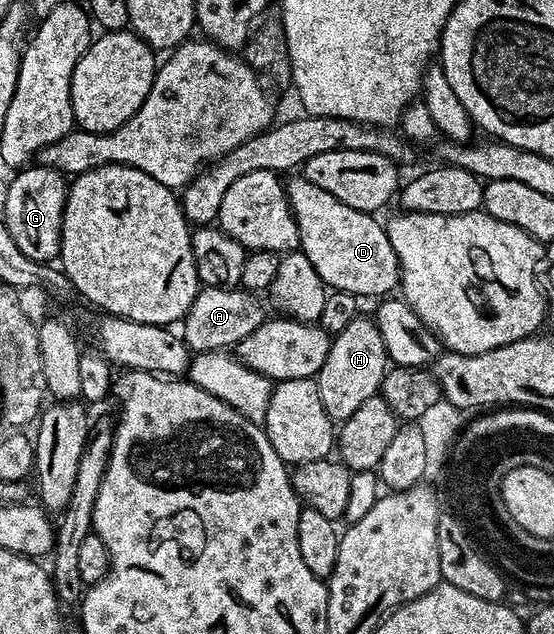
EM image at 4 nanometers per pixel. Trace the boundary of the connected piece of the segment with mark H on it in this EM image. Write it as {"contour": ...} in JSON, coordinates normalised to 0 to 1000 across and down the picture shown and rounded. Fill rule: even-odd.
{"contour":[[[644,495],[614,524],[599,530],[596,558],[581,571],[581,584],[569,593],[574,621],[581,621],[581,640],[601,666],[619,666],[661,634],[661,628],[681,623],[686,604],[704,579],[697,539],[682,521],[677,503]]]}

